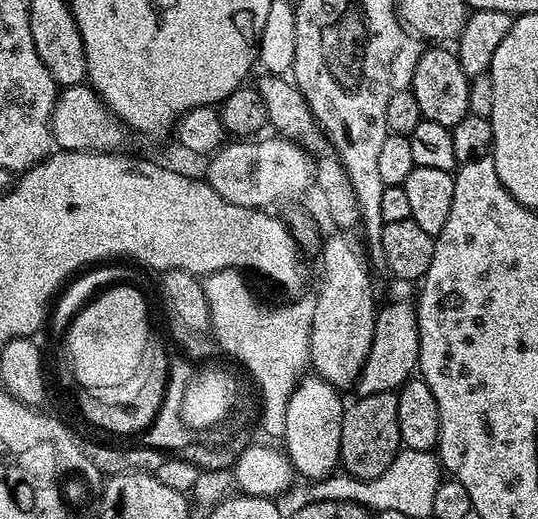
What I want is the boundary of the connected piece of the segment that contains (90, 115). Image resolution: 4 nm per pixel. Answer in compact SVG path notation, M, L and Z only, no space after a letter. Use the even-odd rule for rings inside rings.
M84 82L68 88L60 87L55 97L51 114L51 139L56 149L65 152L115 152L129 137L128 129L108 108L106 102L95 93L90 84Z

